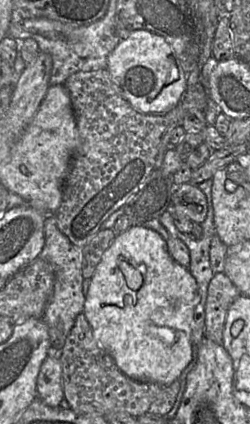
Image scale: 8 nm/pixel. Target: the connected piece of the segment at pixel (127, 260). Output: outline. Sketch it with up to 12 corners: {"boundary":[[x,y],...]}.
{"boundary":[[155,231],[104,252],[83,314],[128,378],[191,362],[196,280]]}

